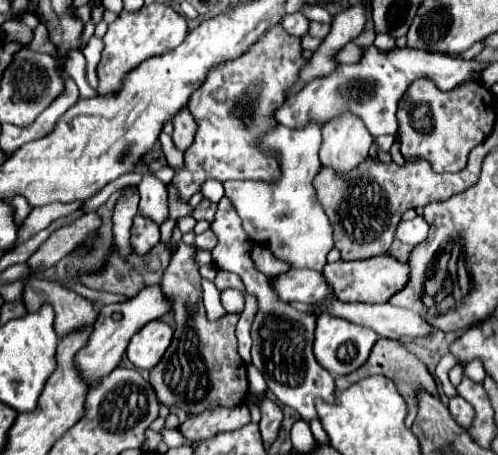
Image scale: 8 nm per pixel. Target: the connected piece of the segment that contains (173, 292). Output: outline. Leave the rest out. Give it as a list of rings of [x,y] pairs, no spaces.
[[[178,242],[170,266],[164,272],[162,290],[174,302],[176,332],[160,364],[150,370],[150,384],[154,386],[158,400],[168,408],[182,408],[184,412],[188,412],[188,416],[196,416],[216,406],[236,408],[236,404],[244,404],[244,398],[248,394],[246,366],[236,350],[234,336],[238,316],[226,314],[216,322],[210,322],[206,318],[200,286],[202,278],[194,256],[196,246]]]

